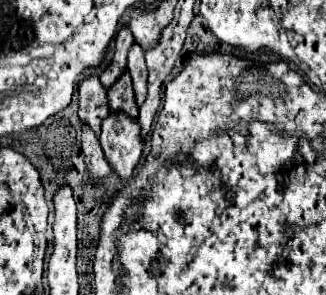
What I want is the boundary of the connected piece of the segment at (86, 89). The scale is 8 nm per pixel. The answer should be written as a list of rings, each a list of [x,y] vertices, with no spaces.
[[[92,74],[80,82],[78,90],[80,90],[80,110],[78,110],[80,120],[84,120],[98,134],[102,120],[110,114],[106,88],[102,86],[100,78]]]

